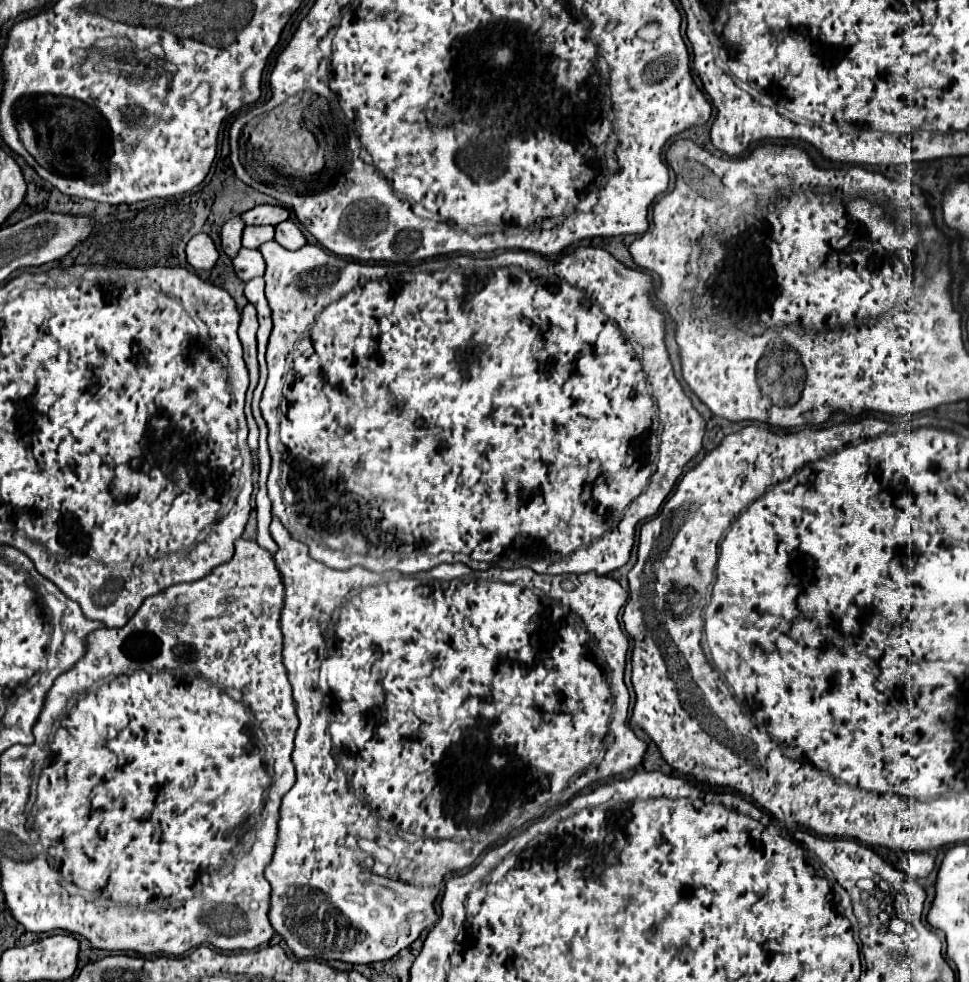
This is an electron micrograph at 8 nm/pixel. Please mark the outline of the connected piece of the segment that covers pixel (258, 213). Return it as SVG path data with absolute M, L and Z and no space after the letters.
M259 205L253 207L251 211L243 213L243 221L247 225L279 225L283 221L289 219L289 209L285 209L283 205Z

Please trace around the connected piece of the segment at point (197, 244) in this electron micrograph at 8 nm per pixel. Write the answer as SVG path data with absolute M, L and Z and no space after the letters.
M197 233L187 243L187 261L193 269L213 269L219 259L219 249L215 247L213 239L205 233Z

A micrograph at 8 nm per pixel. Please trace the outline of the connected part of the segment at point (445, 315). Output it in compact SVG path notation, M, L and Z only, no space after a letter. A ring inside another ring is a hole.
M267 241L261 245L261 253L267 261L267 271L265 271L265 283L267 283L267 301L273 309L273 333L269 339L267 347L267 365L269 365L269 377L267 377L267 387L261 397L261 413L267 421L269 427L269 451L271 451L271 473L267 481L269 489L269 499L273 505L279 503L281 509L275 509L273 515L277 515L283 523L283 527L303 541L309 547L309 555L333 569L351 569L355 565L361 565L369 571L383 573L397 569L401 573L419 573L433 569L435 565L441 563L465 563L471 569L485 571L489 567L501 567L501 569L517 569L517 567L531 567L535 573L547 573L547 575L561 575L561 573L591 573L595 571L597 575L607 575L619 567L623 567L629 561L631 549L633 549L633 535L635 535L635 525L651 515L655 515L673 489L675 481L683 473L685 465L697 457L697 453L703 447L703 435L705 435L705 419L693 409L689 397L683 393L681 383L675 379L665 343L663 343L663 321L665 317L651 305L651 287L653 279L637 269L629 269L623 263L619 263L613 255L609 255L603 249L597 247L577 247L573 253L565 253L559 259L545 259L541 255L533 255L527 251L503 251L495 257L445 257L445 259L435 259L435 261L423 261L409 265L405 271L403 265L375 265L375 263L359 263L359 261L345 261L335 257L333 253L317 247L317 245L305 245L299 251L289 251L281 247L277 241ZM365 281L369 281L369 291L357 291L365 289ZM523 311L529 311L529 319L523 315ZM329 551L339 557L331 557Z

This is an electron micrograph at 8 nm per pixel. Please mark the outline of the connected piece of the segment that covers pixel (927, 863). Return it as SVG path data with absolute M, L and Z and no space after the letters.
M907 852L907 867L905 871L911 875L911 877L927 877L933 867L935 867L935 861L929 853L913 853Z

